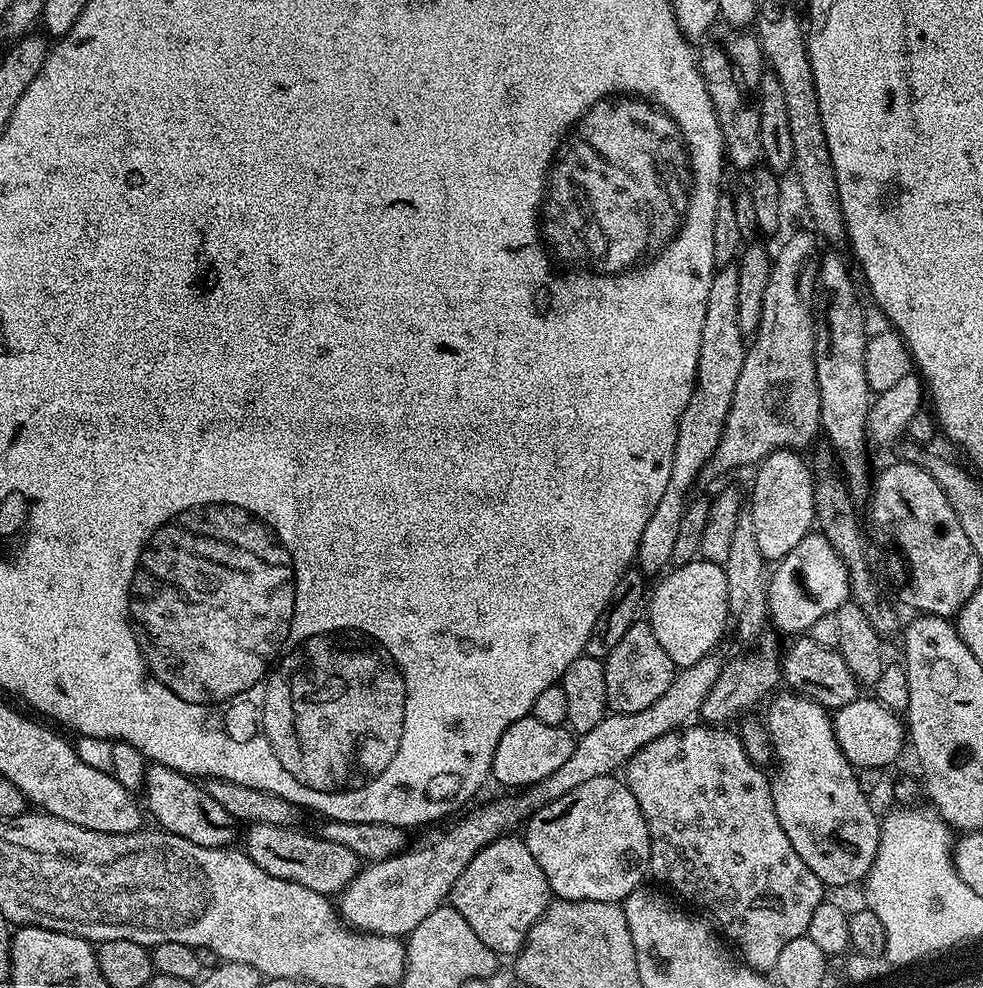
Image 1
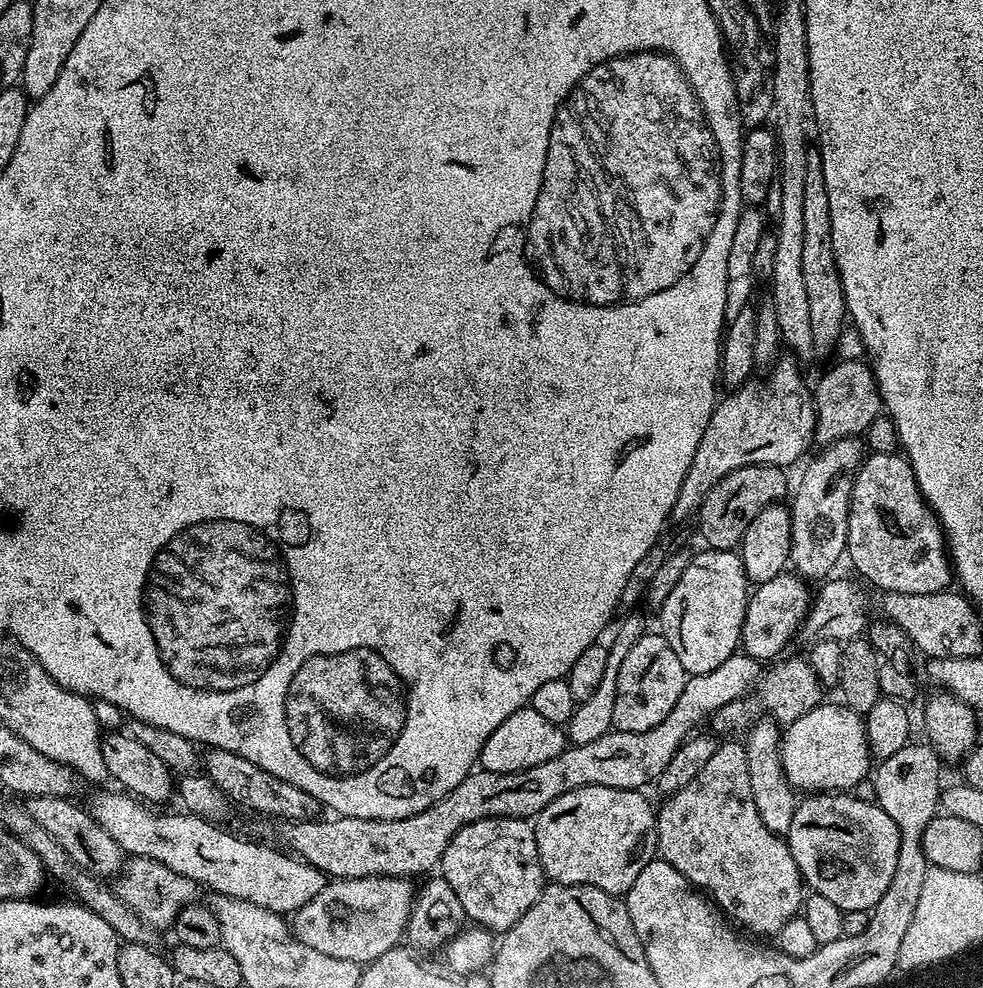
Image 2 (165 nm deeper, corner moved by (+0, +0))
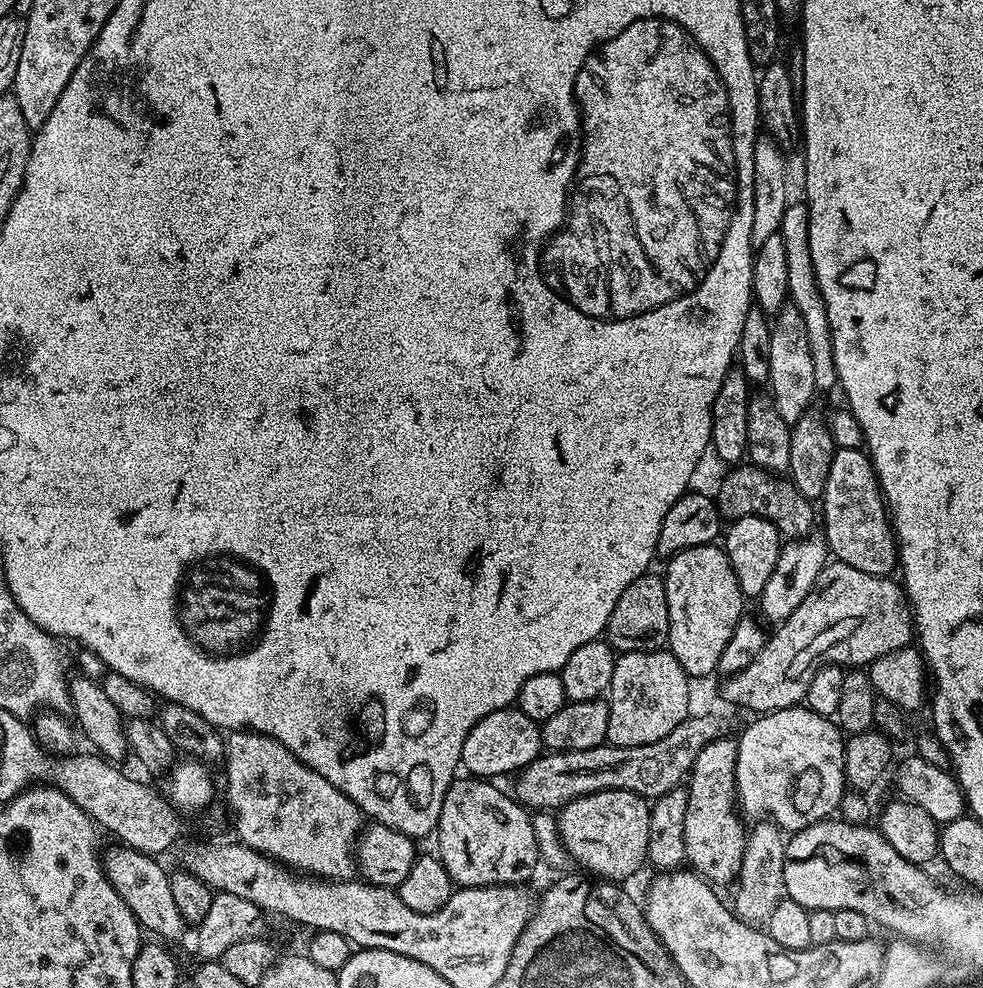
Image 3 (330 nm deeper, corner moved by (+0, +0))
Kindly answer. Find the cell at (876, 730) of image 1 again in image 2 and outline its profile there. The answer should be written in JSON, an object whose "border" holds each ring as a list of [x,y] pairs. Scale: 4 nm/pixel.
{"border":[[[822,702],[817,708],[810,710],[810,714],[802,714],[802,718],[787,725],[782,732],[780,753],[786,778],[792,783],[793,789],[804,794],[850,790],[858,786],[858,782],[869,779],[870,769],[874,764],[868,749],[868,739],[861,713],[845,708],[840,702],[836,704]]]}

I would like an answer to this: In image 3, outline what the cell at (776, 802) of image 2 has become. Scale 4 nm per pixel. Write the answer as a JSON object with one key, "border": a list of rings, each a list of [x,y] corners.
{"border":[[[765,818],[751,825],[744,841],[744,857],[740,875],[734,881],[736,893],[730,899],[730,907],[740,920],[753,926],[763,925],[770,918],[774,906],[778,906],[784,895],[784,846],[785,833],[777,824]]]}

